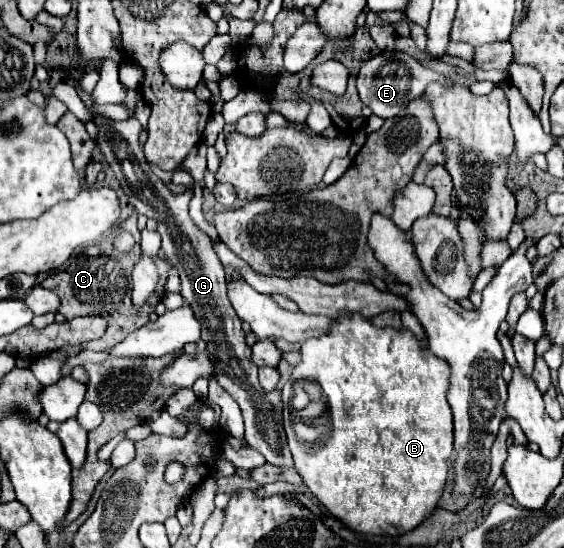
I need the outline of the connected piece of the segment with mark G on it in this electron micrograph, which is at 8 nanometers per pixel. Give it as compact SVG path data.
M101 119L95 121L99 127L97 145L101 147L105 161L113 169L121 189L125 191L129 203L147 217L157 219L157 231L163 239L163 251L169 261L177 267L181 277L181 295L189 301L195 317L201 323L201 339L207 343L207 351L211 353L215 375L219 385L237 401L245 419L245 439L257 449L267 463L271 465L287 465L291 467L291 451L287 447L287 437L283 431L283 403L281 391L265 391L257 379L257 365L251 357L251 347L243 333L241 319L235 315L229 299L227 299L227 281L225 269L217 259L211 239L205 231L201 231L189 217L189 201L191 193L173 195L163 181L149 169L147 159L139 147L139 123L105 123Z

